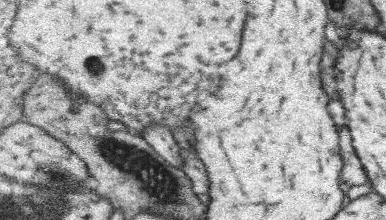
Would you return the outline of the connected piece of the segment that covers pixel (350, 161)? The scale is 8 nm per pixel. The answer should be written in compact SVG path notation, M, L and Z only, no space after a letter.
M338 126L341 138L341 155L344 162L342 167L342 182L348 186L369 185L369 176L357 155L348 126Z

